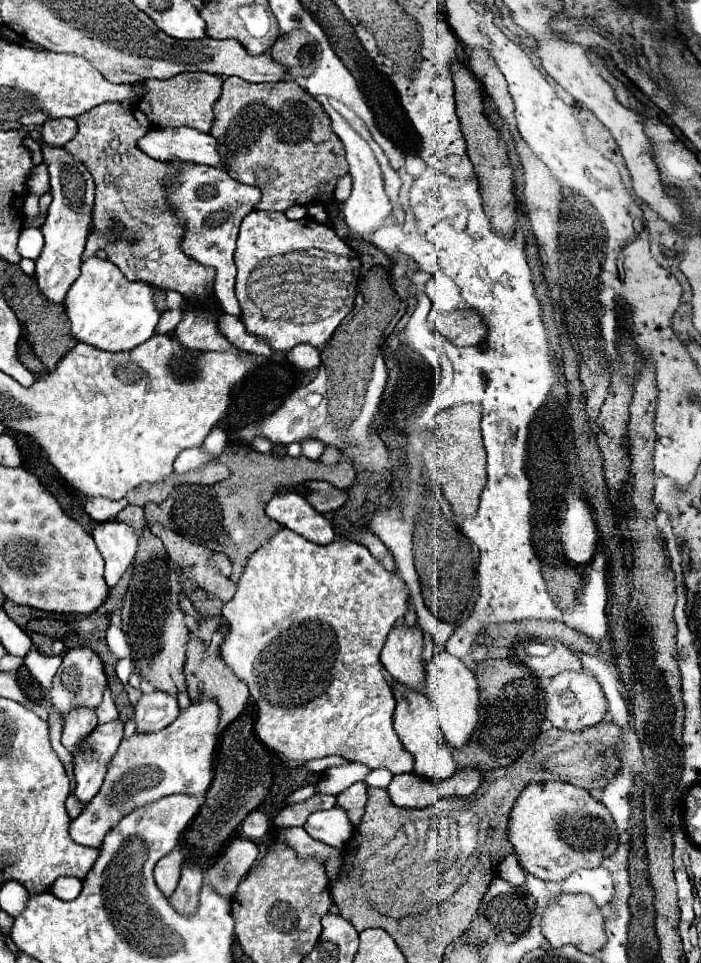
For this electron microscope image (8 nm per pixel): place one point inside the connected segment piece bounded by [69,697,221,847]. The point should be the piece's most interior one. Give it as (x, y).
(147, 766)

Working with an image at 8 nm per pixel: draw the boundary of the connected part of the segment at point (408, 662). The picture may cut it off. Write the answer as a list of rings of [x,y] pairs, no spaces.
[[[395,627],[381,651],[381,663],[393,681],[423,693],[427,675],[421,653],[423,633],[417,627]]]

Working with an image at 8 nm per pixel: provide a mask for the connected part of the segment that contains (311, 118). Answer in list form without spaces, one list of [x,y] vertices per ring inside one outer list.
[[[227,77],[223,81],[223,93],[219,97],[219,101],[215,103],[215,123],[211,127],[211,135],[217,139],[217,145],[219,145],[219,155],[223,157],[225,161],[225,171],[233,177],[233,179],[239,179],[241,183],[249,183],[249,185],[255,185],[263,191],[263,199],[259,201],[259,207],[261,211],[285,211],[289,209],[291,205],[307,205],[309,201],[321,201],[321,197],[325,193],[333,193],[335,191],[335,185],[337,185],[337,179],[347,175],[347,161],[345,161],[345,151],[343,151],[343,143],[341,139],[333,133],[331,129],[331,119],[329,115],[325,113],[325,109],[321,107],[321,103],[317,103],[303,87],[299,87],[295,81],[279,81],[279,83],[249,83],[249,81],[243,81],[239,77]]]

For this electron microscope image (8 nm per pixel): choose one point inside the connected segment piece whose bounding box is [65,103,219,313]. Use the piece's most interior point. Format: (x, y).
(131, 196)

